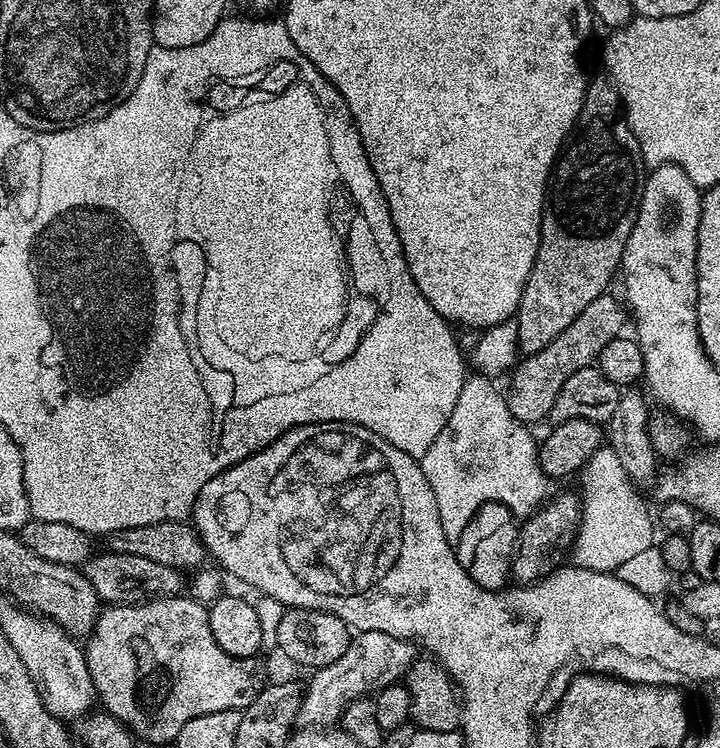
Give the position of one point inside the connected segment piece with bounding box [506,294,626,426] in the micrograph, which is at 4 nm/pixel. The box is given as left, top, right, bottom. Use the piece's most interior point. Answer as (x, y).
(536, 379)

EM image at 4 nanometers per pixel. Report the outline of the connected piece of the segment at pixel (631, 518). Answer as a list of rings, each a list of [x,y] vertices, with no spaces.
[[[612,466],[609,472],[599,472],[598,469],[589,467],[588,477],[584,480],[584,498],[582,496],[582,507],[579,509],[578,525],[580,529],[576,532],[576,560],[575,563],[581,568],[589,568],[595,572],[615,573],[617,568],[633,556],[653,547],[654,530],[656,526],[644,506],[643,502],[632,490],[633,483],[624,475],[623,468]]]

